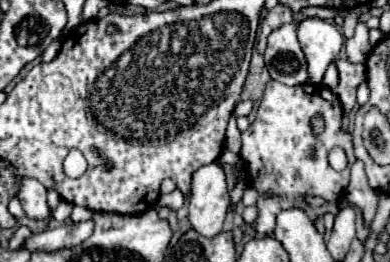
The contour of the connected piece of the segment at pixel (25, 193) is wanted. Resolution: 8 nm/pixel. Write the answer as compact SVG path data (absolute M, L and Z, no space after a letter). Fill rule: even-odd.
M23 178L17 198L19 198L27 218L45 220L51 216L51 208L47 206L47 188L41 182L37 182L33 178Z

